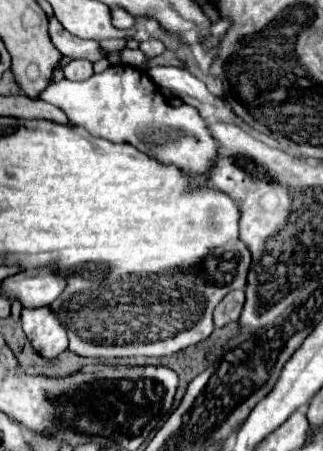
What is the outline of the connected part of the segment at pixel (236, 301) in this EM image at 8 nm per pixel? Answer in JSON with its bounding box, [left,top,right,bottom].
[214,291,244,329]

